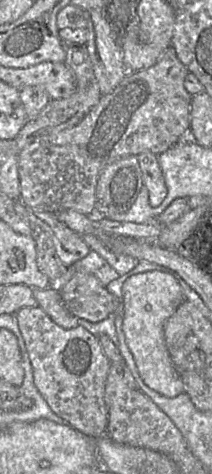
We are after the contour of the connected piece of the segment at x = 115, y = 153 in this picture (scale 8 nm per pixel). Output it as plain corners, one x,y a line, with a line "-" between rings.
169,45
153,66
128,72
111,93
100,97
99,102
79,124
43,136
27,146
18,156
21,201
34,210
49,213
74,210
84,215
92,214
98,177
107,165
143,152
160,155
189,134
192,95
184,86
188,73
187,68
178,59
175,49

